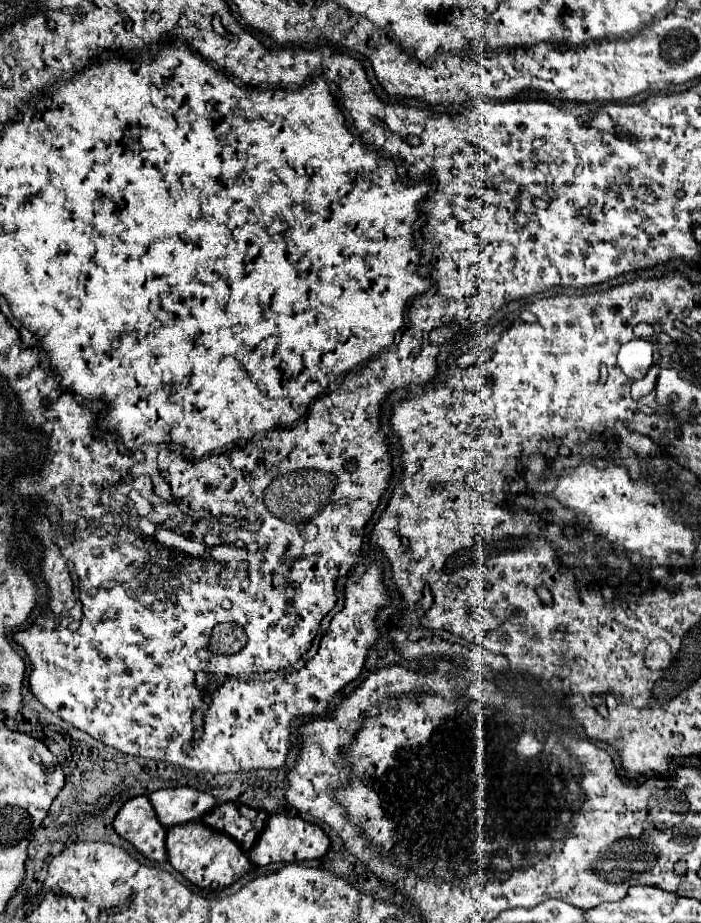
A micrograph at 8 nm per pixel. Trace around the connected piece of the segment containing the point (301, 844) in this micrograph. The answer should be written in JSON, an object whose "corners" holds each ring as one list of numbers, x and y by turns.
{"corners":[[272,815,268,819,268,825,264,829,264,835,256,841,256,845,250,851,250,861,254,865,268,865,276,861,294,863,294,861,308,861,308,859,322,859,328,851,328,837,326,833,308,821,302,821,300,817,286,817,286,815]]}

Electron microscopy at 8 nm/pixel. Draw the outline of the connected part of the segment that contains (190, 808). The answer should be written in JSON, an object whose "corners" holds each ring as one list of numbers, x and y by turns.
{"corners":[[192,787,160,789,150,795,152,807,164,827,182,825,202,817,216,805,216,799]]}

